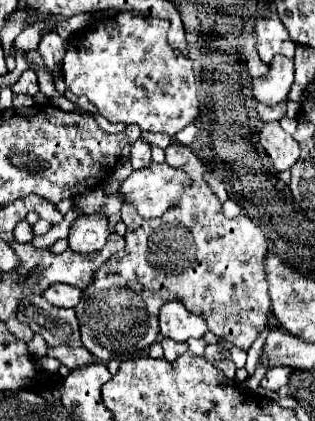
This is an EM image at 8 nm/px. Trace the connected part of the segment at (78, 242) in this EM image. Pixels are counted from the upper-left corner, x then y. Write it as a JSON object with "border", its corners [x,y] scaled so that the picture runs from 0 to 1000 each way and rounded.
{"border":[[[327,504],[257,513],[219,551],[219,589],[244,599],[308,599],[346,561],[346,518]]]}

